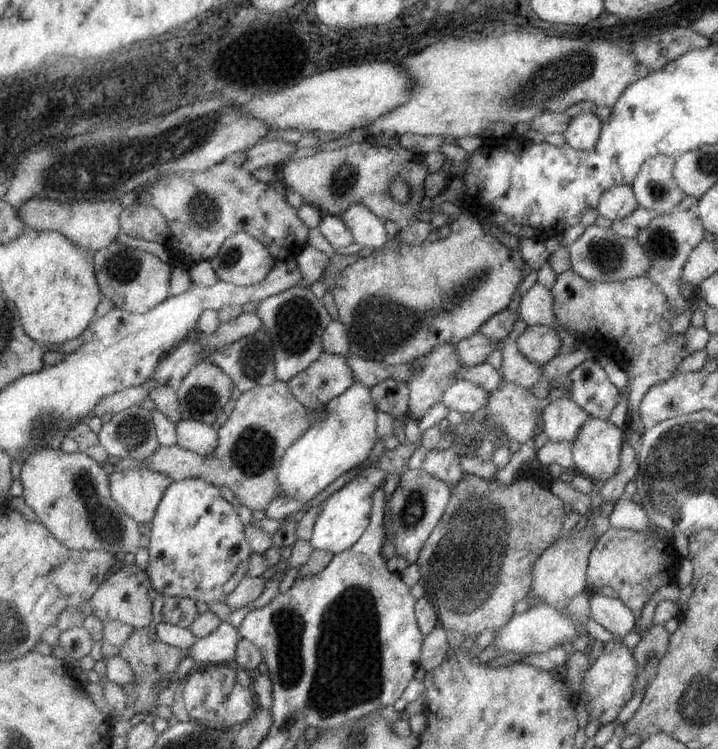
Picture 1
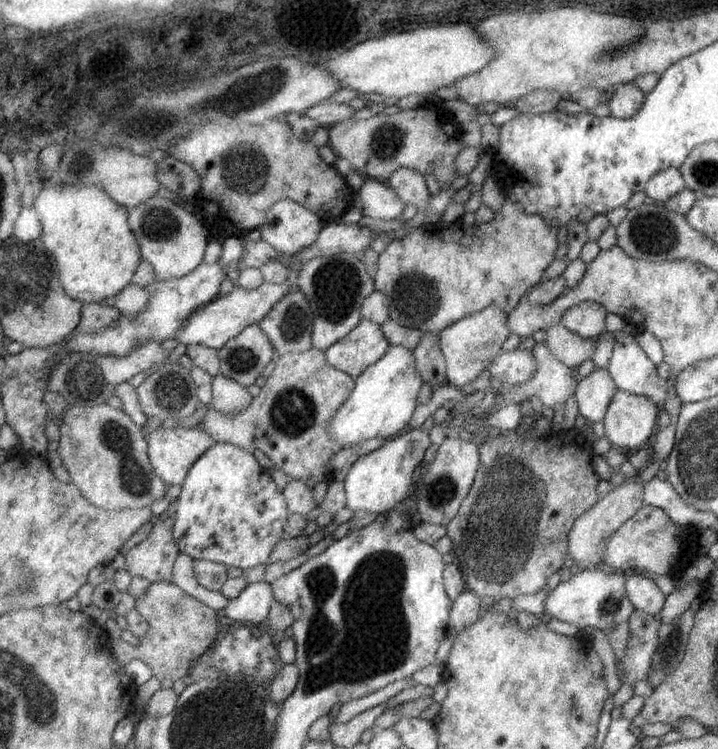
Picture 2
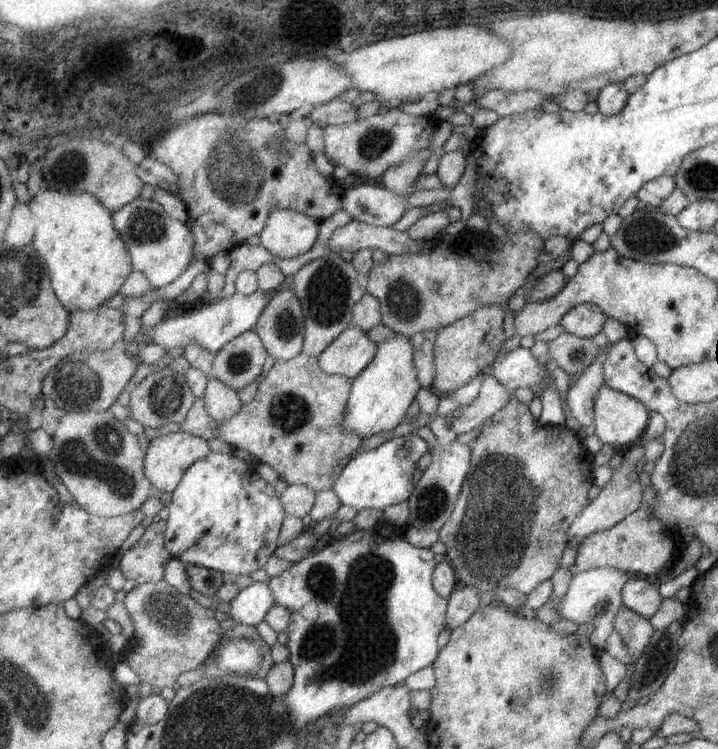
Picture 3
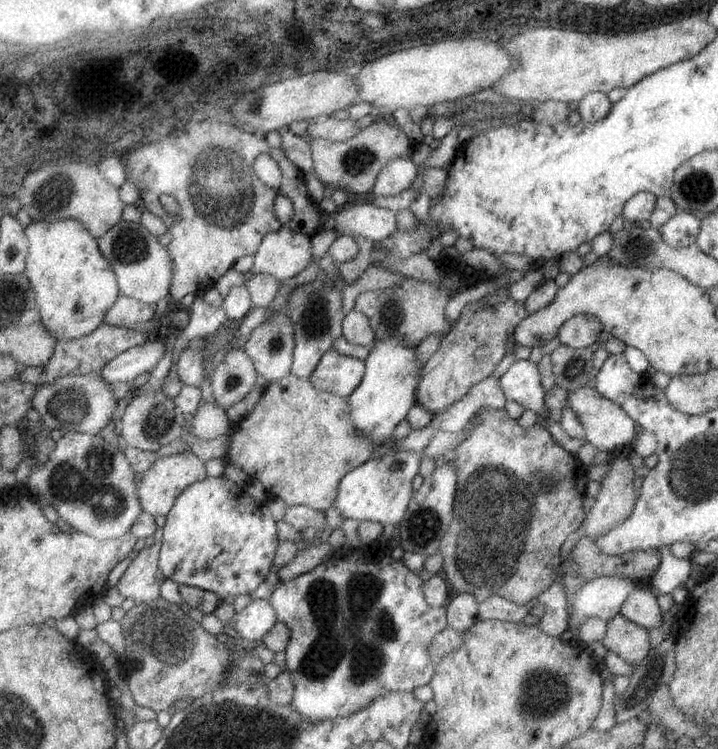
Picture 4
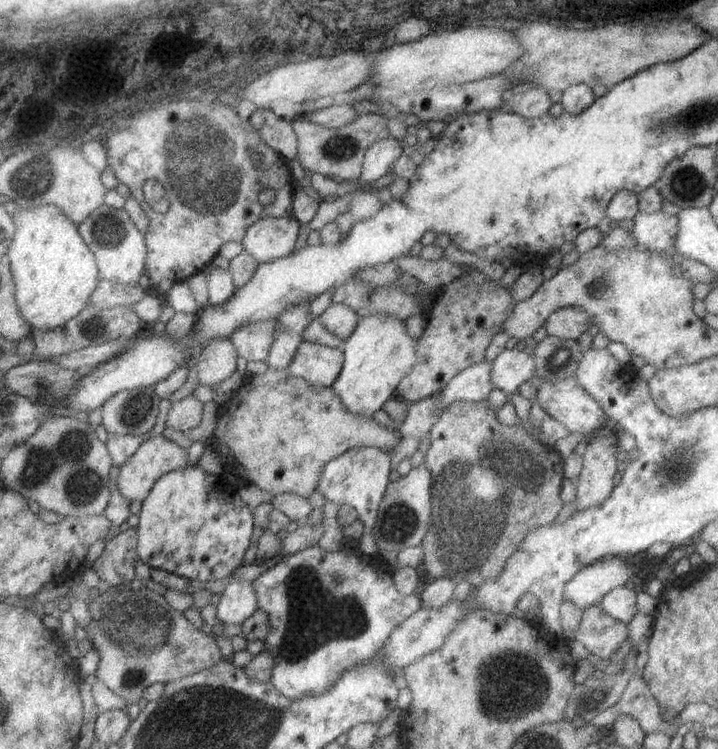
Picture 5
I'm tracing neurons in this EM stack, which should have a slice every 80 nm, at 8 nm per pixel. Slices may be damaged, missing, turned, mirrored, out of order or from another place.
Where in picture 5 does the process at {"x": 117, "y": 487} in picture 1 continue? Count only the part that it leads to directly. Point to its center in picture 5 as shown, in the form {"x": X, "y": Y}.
{"x": 157, "y": 457}

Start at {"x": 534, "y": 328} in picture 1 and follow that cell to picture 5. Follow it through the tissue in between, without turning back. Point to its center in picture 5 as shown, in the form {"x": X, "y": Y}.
{"x": 570, "y": 322}

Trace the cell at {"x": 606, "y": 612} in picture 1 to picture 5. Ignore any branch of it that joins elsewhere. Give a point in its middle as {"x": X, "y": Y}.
{"x": 621, "y": 603}

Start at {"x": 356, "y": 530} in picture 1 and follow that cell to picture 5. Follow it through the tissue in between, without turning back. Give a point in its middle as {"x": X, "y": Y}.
{"x": 358, "y": 479}

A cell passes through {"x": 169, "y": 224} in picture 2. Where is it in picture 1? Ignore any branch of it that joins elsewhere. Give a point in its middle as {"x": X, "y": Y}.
{"x": 134, "y": 280}

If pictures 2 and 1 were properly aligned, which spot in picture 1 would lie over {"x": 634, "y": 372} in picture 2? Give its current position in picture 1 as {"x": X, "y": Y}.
{"x": 597, "y": 395}

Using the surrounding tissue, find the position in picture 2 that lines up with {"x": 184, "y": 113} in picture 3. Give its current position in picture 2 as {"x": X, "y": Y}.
{"x": 193, "y": 109}

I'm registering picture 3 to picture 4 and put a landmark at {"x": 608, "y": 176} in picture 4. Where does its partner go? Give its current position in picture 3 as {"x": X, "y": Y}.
{"x": 621, "y": 163}

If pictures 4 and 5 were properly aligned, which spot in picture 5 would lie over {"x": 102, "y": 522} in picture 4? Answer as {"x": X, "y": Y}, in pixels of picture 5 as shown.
{"x": 79, "y": 505}

